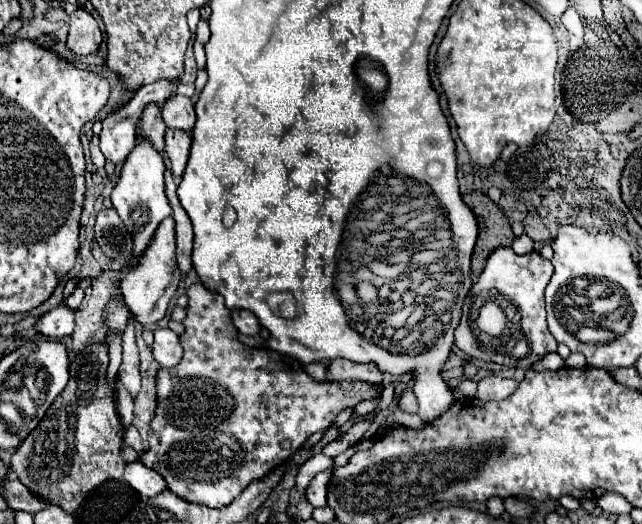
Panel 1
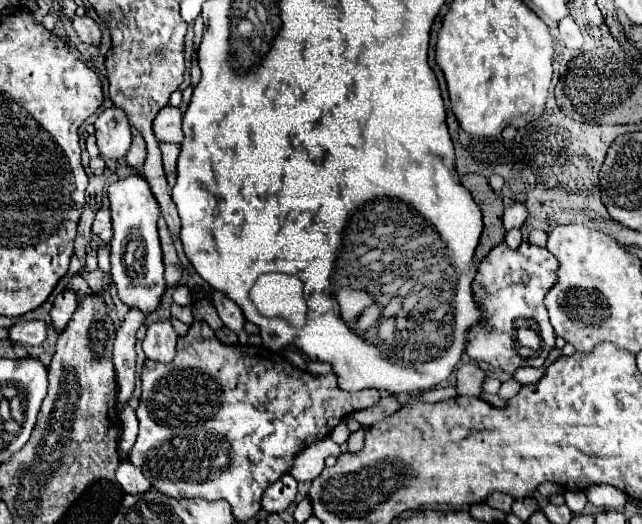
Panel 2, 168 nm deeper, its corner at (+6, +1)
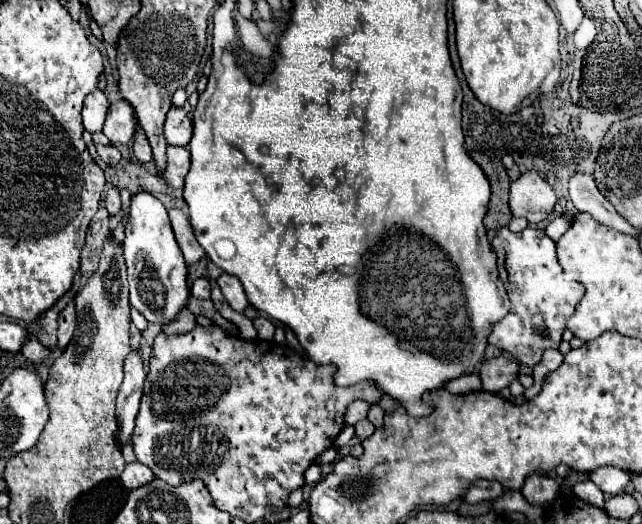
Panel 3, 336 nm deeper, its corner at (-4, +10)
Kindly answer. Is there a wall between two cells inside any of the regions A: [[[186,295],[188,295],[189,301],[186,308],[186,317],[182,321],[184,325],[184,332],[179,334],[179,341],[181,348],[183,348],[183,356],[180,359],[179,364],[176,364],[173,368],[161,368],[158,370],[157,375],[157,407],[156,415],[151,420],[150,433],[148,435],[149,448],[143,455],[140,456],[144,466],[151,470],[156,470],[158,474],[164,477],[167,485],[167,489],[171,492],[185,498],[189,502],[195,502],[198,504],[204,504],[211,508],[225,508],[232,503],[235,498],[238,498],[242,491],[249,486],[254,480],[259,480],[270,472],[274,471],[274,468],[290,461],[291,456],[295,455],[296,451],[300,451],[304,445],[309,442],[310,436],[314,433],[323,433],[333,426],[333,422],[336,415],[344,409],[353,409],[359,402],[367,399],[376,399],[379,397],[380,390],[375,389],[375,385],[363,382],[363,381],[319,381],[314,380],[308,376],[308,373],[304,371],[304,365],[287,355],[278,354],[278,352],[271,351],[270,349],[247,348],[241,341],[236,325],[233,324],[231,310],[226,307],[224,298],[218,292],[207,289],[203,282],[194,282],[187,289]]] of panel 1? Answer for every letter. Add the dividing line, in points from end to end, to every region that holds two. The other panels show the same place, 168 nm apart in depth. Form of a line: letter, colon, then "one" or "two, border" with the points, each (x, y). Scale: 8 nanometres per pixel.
A: one

